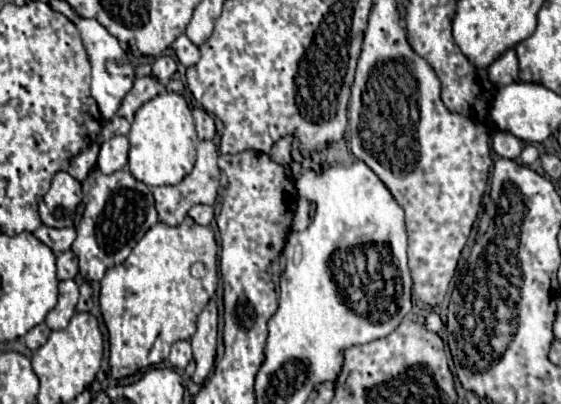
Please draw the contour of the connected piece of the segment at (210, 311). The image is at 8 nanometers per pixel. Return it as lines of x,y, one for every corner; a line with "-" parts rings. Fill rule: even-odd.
210,300
208,306
202,310
198,316
196,324
196,334
190,338
192,344
192,354
196,362
196,372
192,380
196,384
202,384
212,366
214,366
214,356
216,356
216,326
218,326
218,312
216,312
216,302

